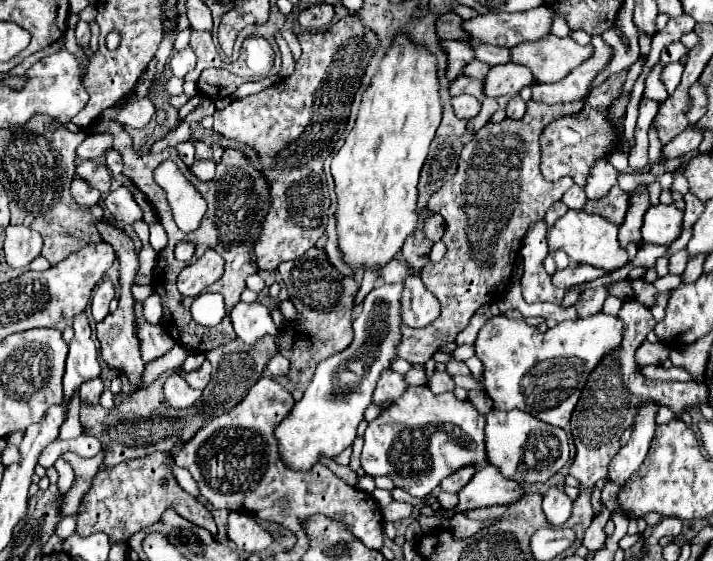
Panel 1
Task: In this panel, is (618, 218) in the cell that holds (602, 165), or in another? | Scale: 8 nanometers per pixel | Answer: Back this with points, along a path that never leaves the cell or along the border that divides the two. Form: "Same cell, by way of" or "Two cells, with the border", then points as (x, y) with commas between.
Two cells, with the border (588, 201), (599, 201), (605, 199), (609, 195), (609, 192), (612, 191), (613, 186), (617, 185)

